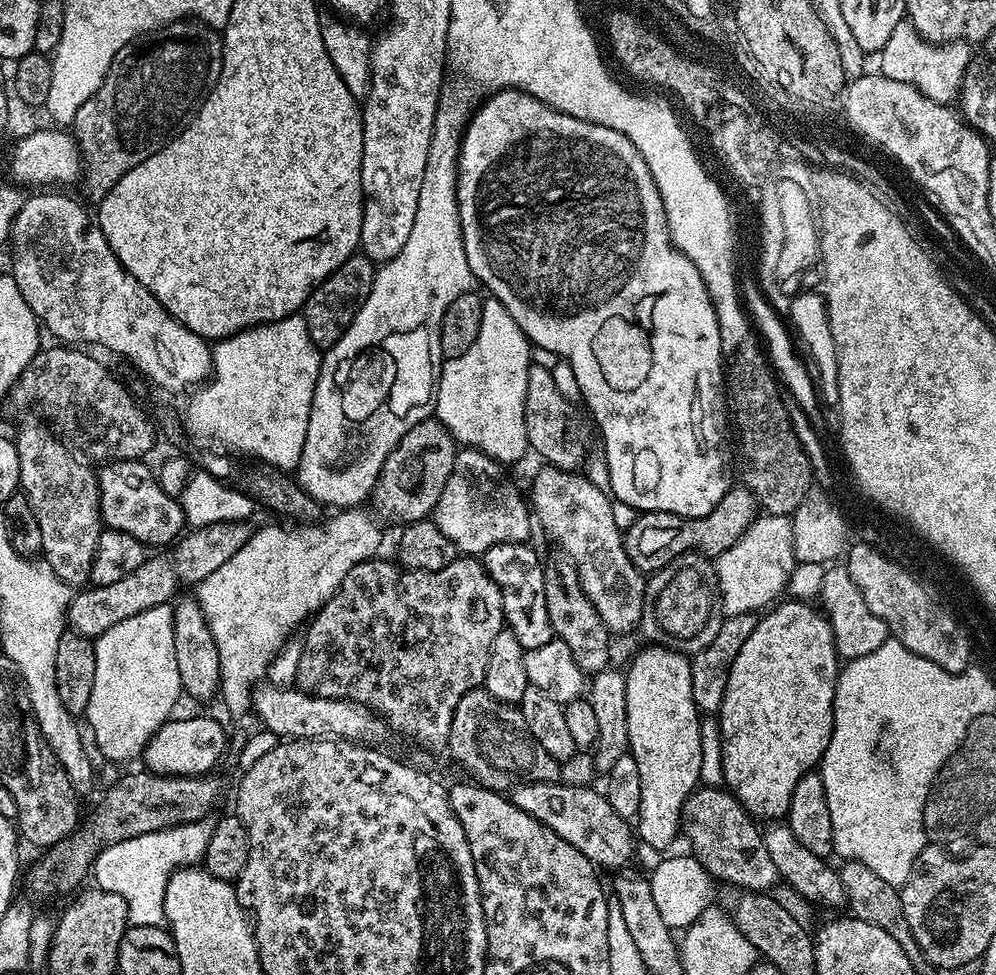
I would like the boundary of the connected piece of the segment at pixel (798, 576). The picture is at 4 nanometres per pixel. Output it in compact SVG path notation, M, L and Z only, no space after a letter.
M757 515L756 521L742 534L742 538L738 538L730 550L715 557L714 563L720 583L720 607L724 609L725 617L752 614L758 610L755 608L767 609L787 584L787 595L791 599L815 601L825 577L825 565L797 561L792 541L792 522L786 516Z

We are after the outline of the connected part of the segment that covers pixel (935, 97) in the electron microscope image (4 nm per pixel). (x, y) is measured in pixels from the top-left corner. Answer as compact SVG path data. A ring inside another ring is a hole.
M905 20L898 24L890 36L890 41L886 42L886 46L878 54L879 71L892 81L906 82L914 86L932 101L949 105L959 95L965 71L973 55L974 50L969 41L955 40L954 43L933 45L924 40L914 30L912 24Z

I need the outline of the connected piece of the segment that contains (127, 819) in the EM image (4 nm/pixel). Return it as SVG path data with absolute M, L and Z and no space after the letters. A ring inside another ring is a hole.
M139 771L118 777L105 790L96 809L89 816L87 813L84 832L82 828L41 855L44 857L28 872L28 888L34 895L56 896L62 890L76 887L87 872L89 875L93 871L98 854L109 844L211 817L224 792L216 774L159 776L157 772Z

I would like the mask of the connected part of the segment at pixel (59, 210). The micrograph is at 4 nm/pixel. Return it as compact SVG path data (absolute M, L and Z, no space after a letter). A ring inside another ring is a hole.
M31 196L24 201L24 205L18 210L18 214L12 223L12 235L10 237L10 249L12 248L12 268L10 274L18 282L18 290L22 290L22 298L26 298L26 306L35 314L37 320L52 336L57 336L59 343L64 346L80 346L84 344L101 344L112 352L118 352L125 356L132 364L137 364L154 383L160 388L169 388L172 392L180 392L183 388L191 389L199 386L212 375L212 348L209 341L203 336L194 334L188 327L175 320L162 306L162 302L146 286L142 286L128 271L120 265L120 259L114 254L114 250L106 242L99 224L76 200L68 196Z

